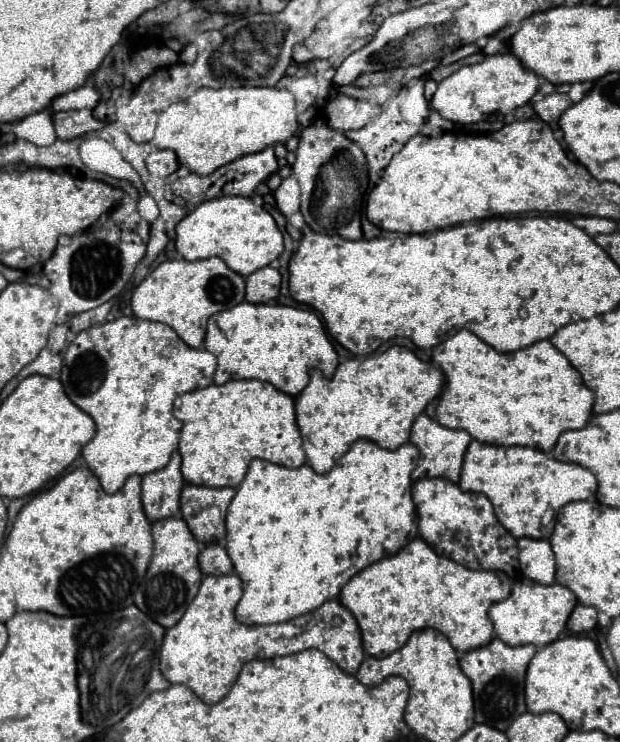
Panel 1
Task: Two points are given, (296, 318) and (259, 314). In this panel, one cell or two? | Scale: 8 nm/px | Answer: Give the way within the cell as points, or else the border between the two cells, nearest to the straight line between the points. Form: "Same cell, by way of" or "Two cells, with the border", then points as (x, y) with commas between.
Same cell, by way of (278, 310)

